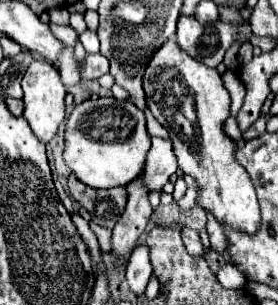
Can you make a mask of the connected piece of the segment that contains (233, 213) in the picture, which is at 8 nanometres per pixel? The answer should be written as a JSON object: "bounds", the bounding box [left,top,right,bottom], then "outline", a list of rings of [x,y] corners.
{"bounds":[143,41,261,235],"outline":[[[167,41],[147,65],[143,89],[147,107],[169,131],[179,169],[189,173],[201,189],[197,205],[211,213],[221,225],[229,225],[245,235],[257,233],[261,227],[259,203],[247,171],[235,159],[237,145],[223,129],[223,123],[229,117],[231,99],[217,69],[193,61],[193,57],[177,49],[175,41]]]}

